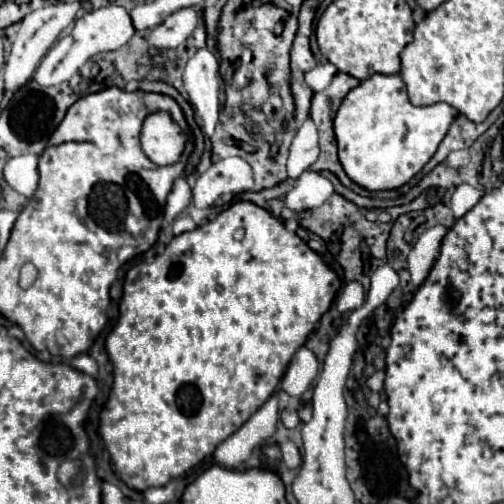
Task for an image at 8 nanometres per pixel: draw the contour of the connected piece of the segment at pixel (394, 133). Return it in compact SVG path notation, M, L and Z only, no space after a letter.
M374 74L372 78L360 82L348 96L342 100L338 114L334 118L334 134L338 140L338 158L346 170L346 174L360 184L362 188L376 192L376 190L394 190L406 184L414 174L418 174L424 164L434 156L438 144L446 136L456 112L450 104L438 102L432 106L412 106L408 100L406 84L398 74Z

